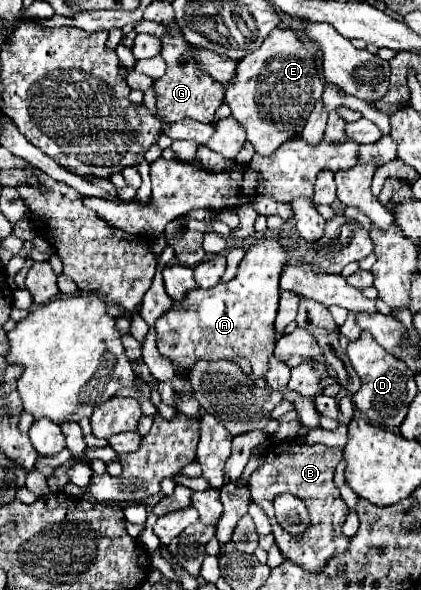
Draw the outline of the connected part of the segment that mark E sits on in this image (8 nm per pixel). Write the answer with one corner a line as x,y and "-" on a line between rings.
276,28
256,52
238,62
236,80
224,86
224,100
232,108
232,116
246,128
254,150
268,156
288,142
296,130
302,130
306,114
322,92
324,80
320,80
316,56
292,28

